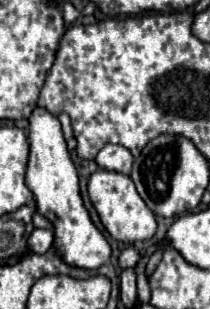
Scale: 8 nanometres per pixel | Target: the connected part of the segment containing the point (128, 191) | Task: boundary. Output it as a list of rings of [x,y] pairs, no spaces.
[[[96,170],[90,176],[90,182],[88,182],[88,196],[90,196],[104,228],[116,240],[120,240],[124,244],[136,244],[136,242],[150,240],[154,236],[154,232],[158,228],[156,214],[140,198],[140,194],[136,192],[136,186],[134,186],[130,176],[110,172],[110,170]]]

